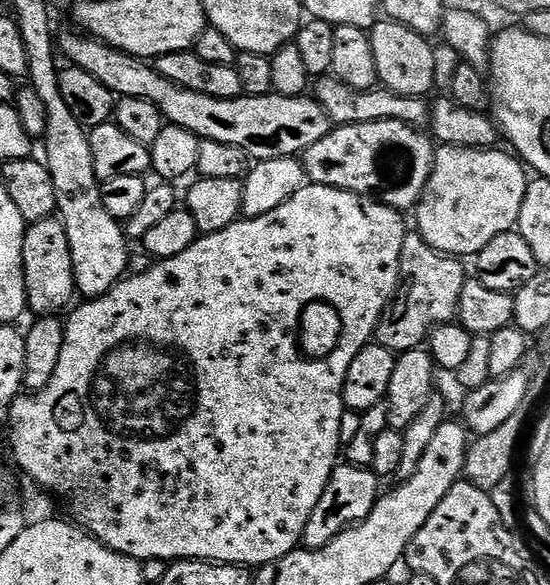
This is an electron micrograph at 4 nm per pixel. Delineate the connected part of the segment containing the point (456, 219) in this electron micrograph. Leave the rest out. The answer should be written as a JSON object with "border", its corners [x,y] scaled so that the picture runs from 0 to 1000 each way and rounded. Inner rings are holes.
{"border":[[[822,246],[793,251],[784,303],[751,357],[753,388],[773,407],[773,414],[780,414],[780,421],[807,431],[811,438],[862,441],[876,424],[889,421],[889,414],[896,414],[896,407],[904,407],[904,400],[927,397],[942,385],[962,294],[927,258],[907,258],[891,253],[833,253]]]}

